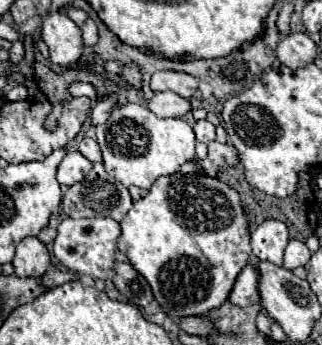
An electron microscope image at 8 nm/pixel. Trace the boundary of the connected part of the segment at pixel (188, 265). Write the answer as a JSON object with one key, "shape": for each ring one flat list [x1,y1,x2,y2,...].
{"shape":[[171,174,155,180,145,198,133,202,133,208,121,222,121,238,117,248,129,258,131,266,149,282,159,306,173,318,205,316,213,308,227,302,239,272,251,258,249,220,235,188,219,178,201,174]]}

